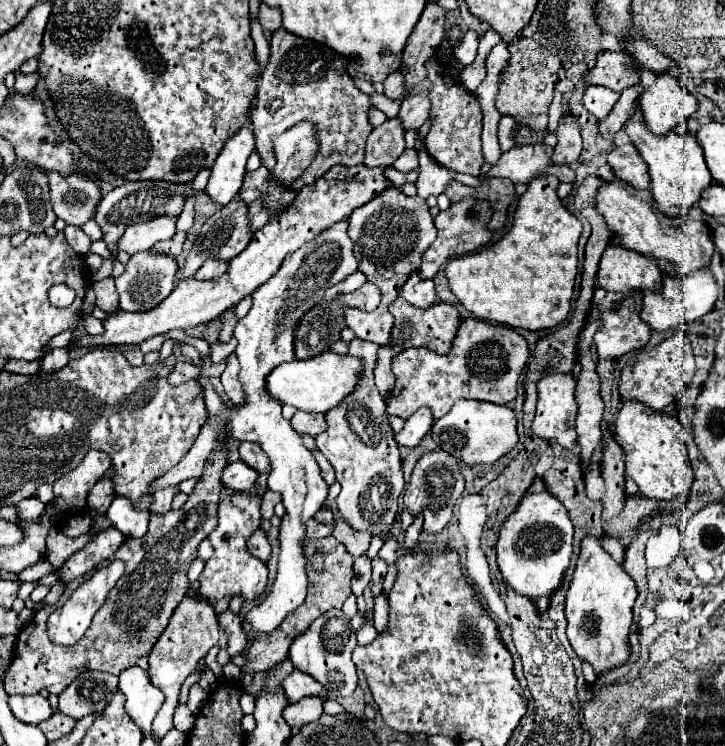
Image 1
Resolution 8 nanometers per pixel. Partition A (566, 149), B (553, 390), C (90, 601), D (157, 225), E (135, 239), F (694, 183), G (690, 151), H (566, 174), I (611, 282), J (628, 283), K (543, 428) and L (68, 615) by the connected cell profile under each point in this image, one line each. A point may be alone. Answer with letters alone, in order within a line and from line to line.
A
B K
C L
D E
F G
H
I J

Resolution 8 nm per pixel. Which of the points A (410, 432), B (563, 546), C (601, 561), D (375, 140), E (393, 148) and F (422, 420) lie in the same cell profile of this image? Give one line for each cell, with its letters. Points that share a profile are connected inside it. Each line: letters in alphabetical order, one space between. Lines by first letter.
A F
B
C
D E

